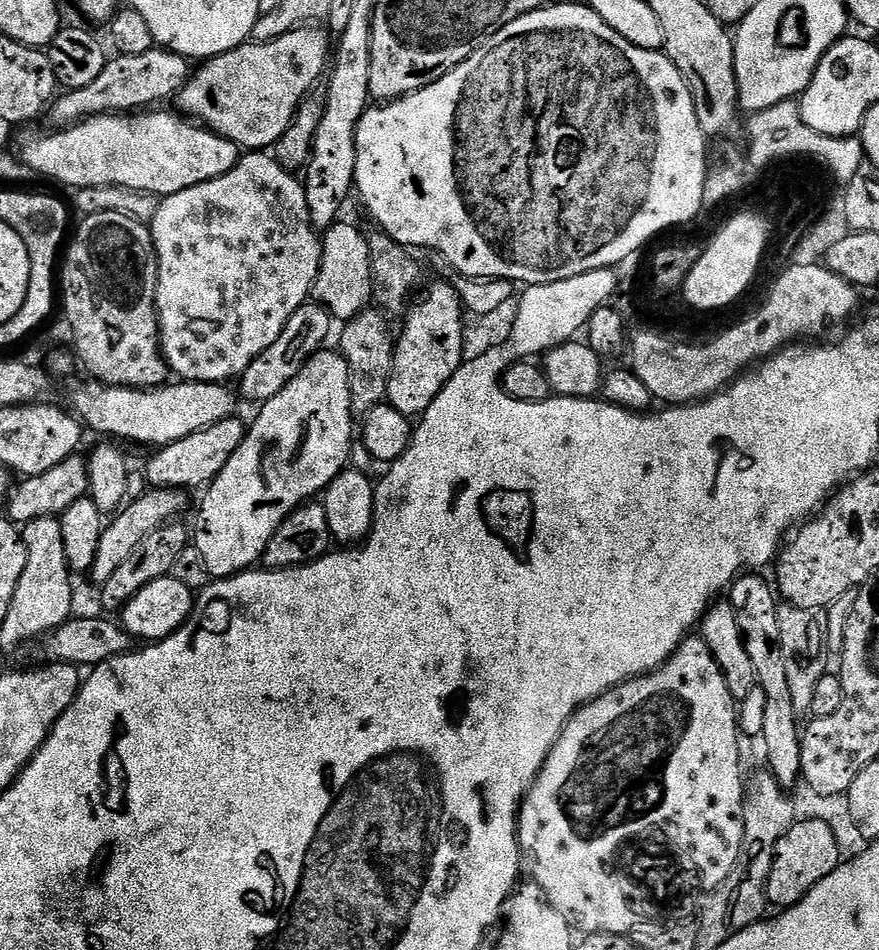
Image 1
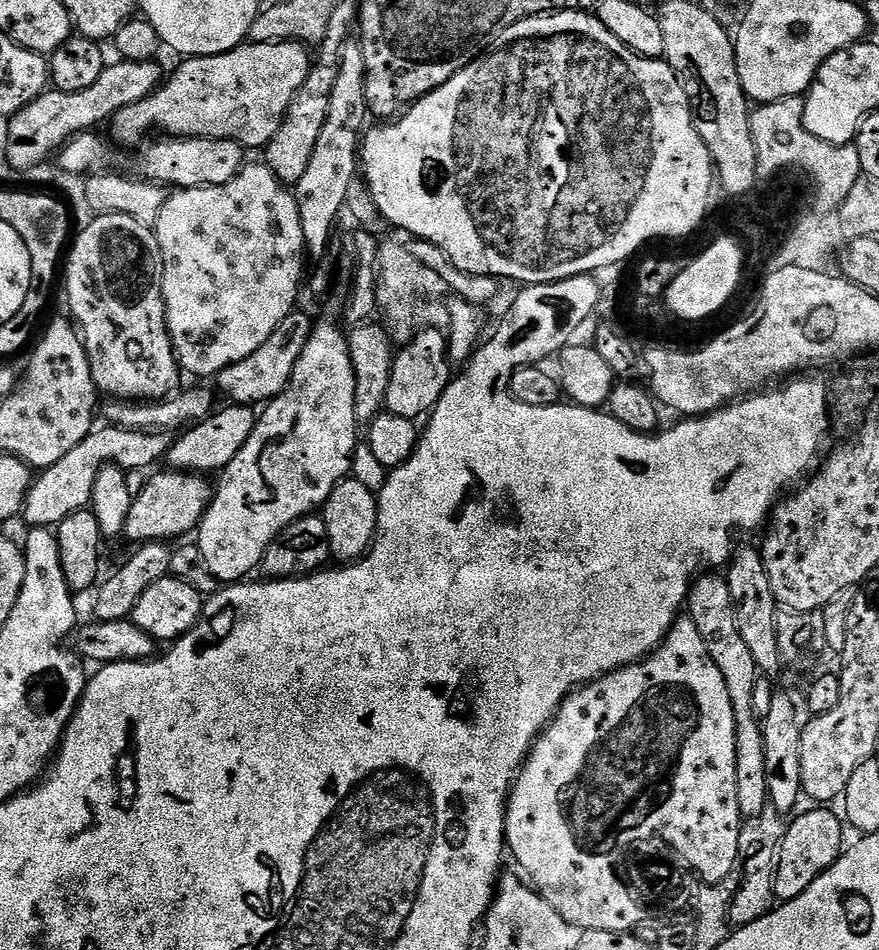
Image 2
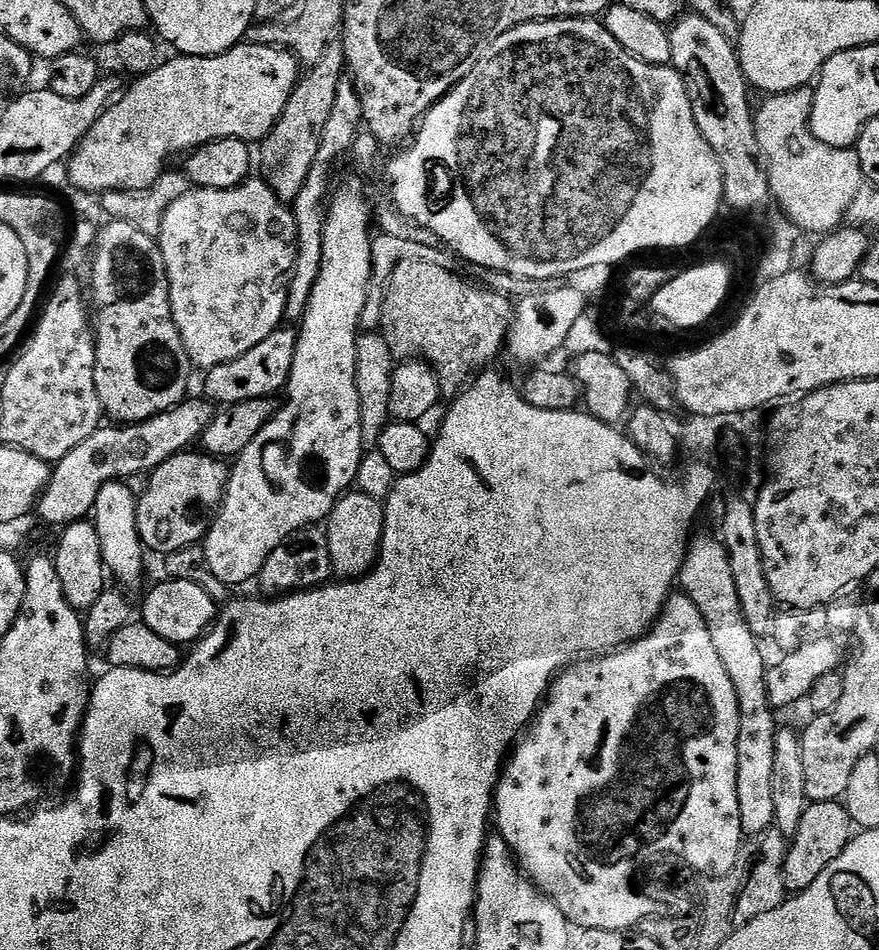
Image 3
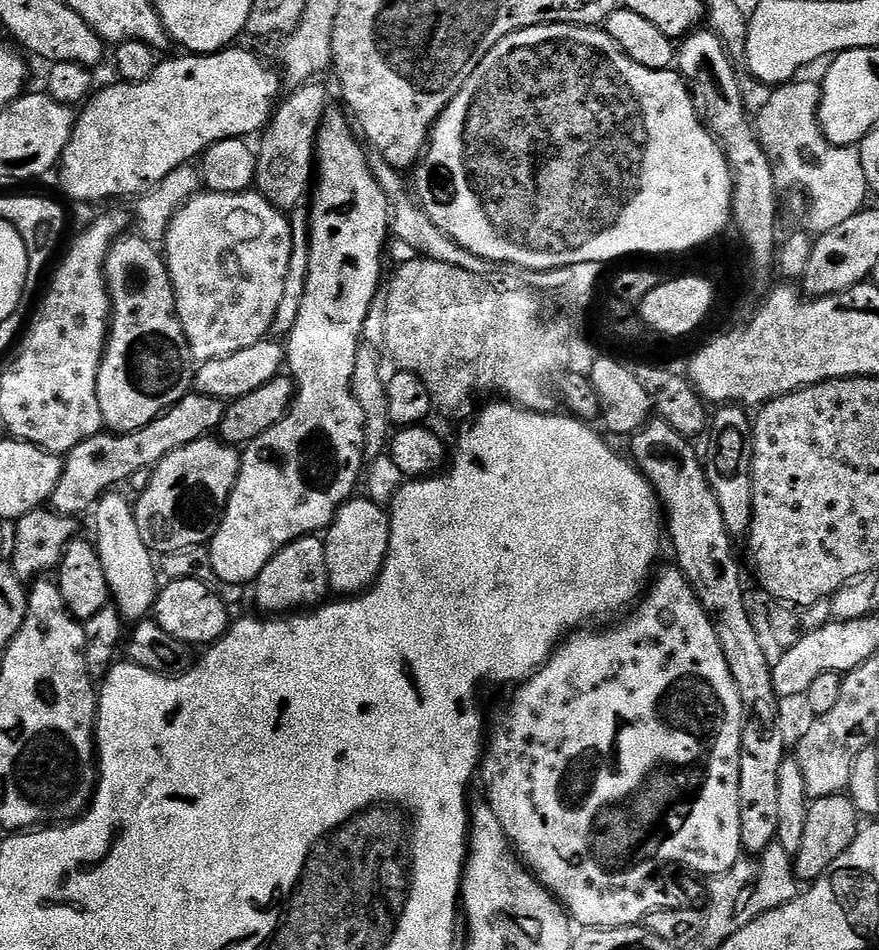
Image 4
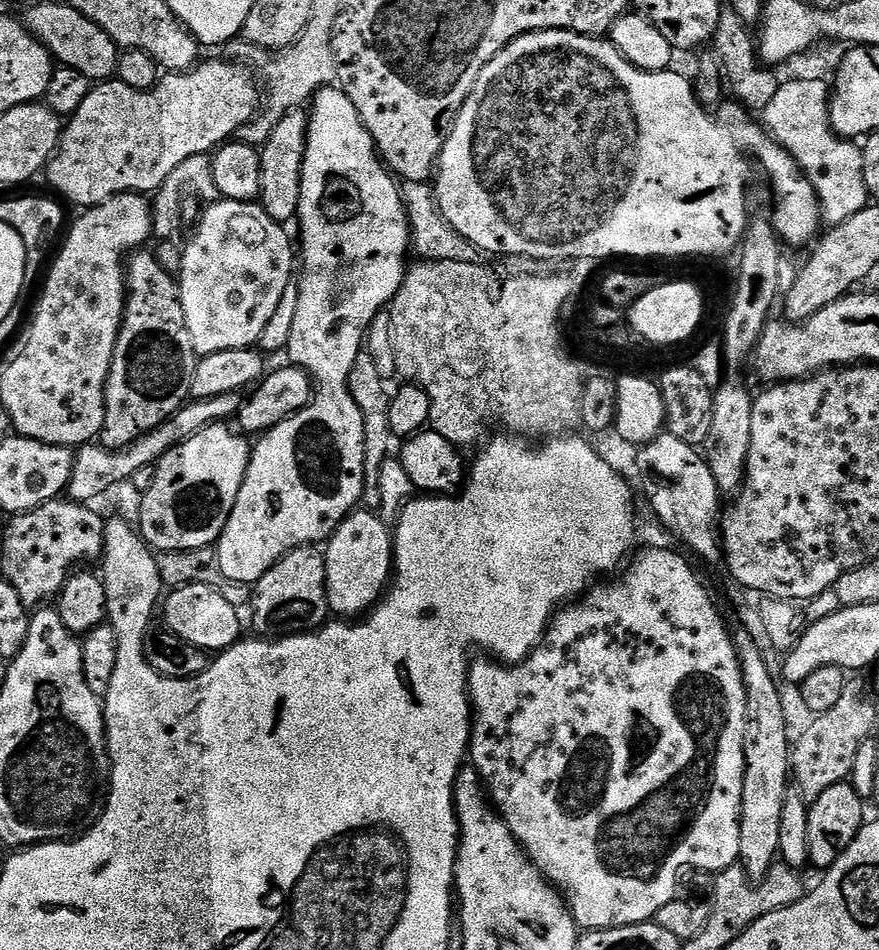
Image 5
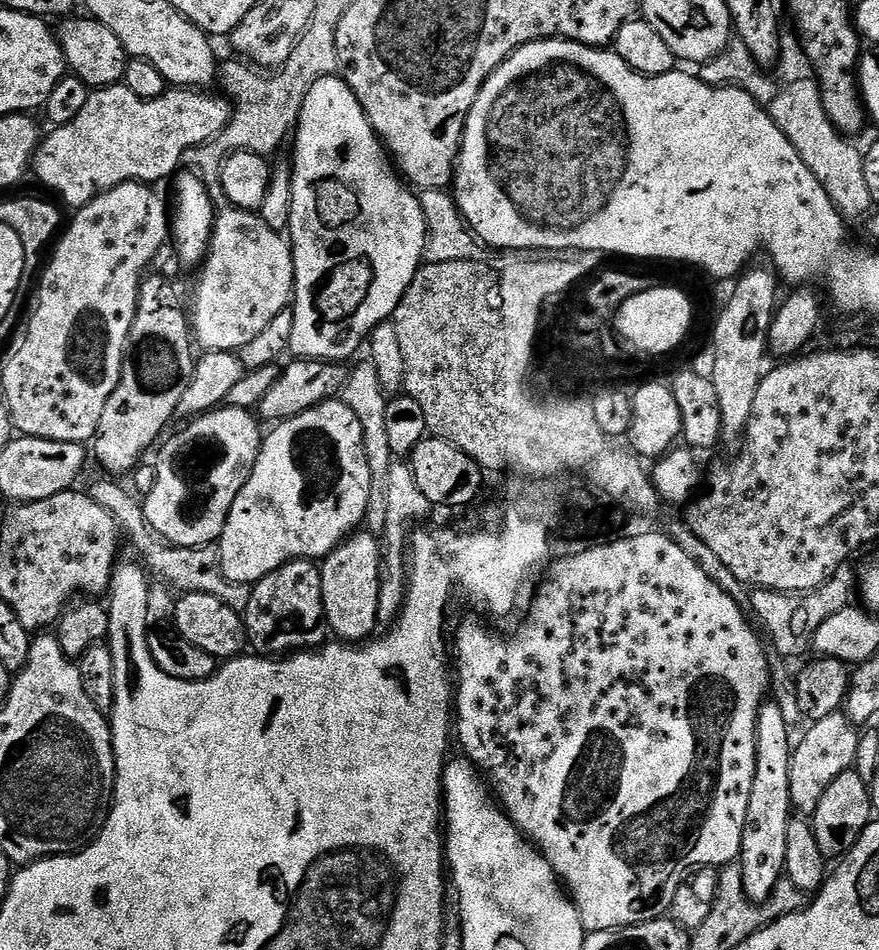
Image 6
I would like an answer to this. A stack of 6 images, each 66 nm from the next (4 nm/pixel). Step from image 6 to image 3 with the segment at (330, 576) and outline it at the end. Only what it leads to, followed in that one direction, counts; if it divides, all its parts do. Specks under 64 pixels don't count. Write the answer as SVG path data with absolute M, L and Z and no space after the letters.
M359 490L340 497L326 521L333 573L344 580L358 580L376 565L384 533L384 505L379 499Z

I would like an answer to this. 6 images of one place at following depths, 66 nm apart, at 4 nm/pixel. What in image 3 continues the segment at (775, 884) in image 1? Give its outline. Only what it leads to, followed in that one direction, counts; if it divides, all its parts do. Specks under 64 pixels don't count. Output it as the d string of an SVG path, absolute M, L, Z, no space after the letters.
M840 800L830 802L809 803L806 814L802 814L802 822L798 822L798 830L790 838L788 853L784 859L784 887L795 894L814 886L818 874L838 858L852 841L854 825L850 814L844 809Z

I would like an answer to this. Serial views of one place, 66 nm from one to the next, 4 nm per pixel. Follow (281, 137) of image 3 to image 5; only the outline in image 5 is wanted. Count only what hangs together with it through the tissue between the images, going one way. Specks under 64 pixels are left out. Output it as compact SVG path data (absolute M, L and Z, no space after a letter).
M297 110L286 114L282 122L270 132L270 138L259 149L262 162L262 190L258 203L266 210L274 222L285 226L291 225L298 217L298 202L302 198L302 162L306 158L308 145L309 113Z

